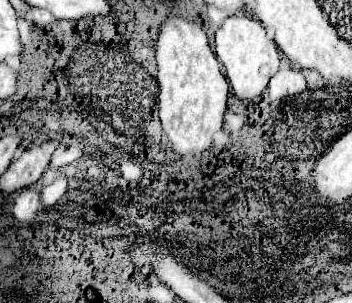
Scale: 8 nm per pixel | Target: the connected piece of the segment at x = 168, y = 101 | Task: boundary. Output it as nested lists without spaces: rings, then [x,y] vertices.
[[[167,17],[159,29],[155,57],[159,69],[159,117],[175,153],[187,155],[191,149],[209,149],[213,145],[213,133],[223,125],[229,83],[221,73],[221,65],[209,47],[203,27],[183,17]]]

